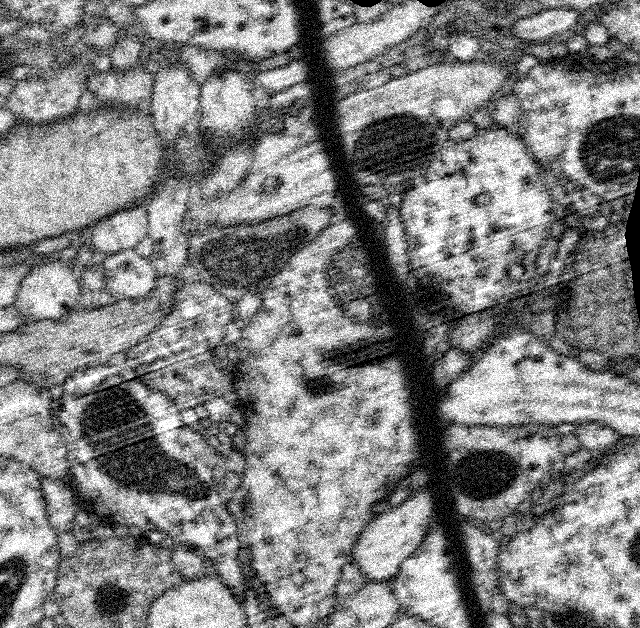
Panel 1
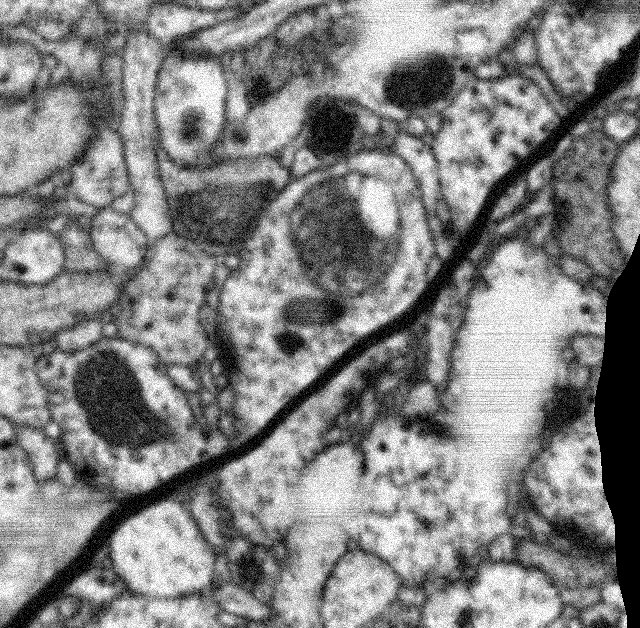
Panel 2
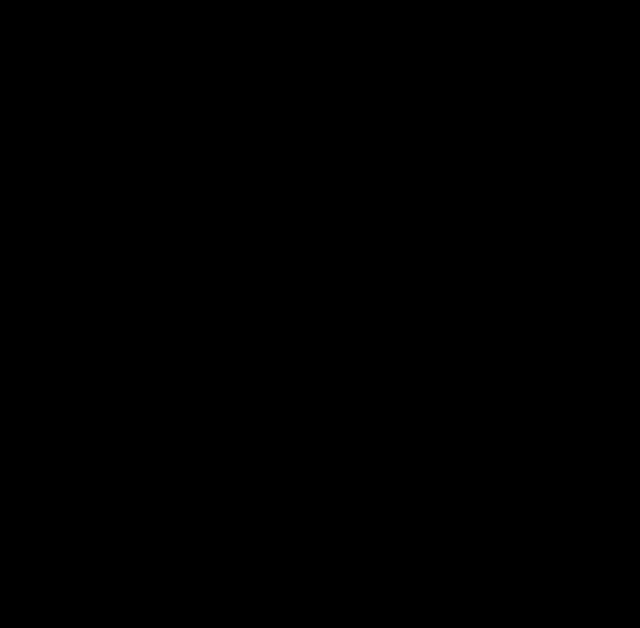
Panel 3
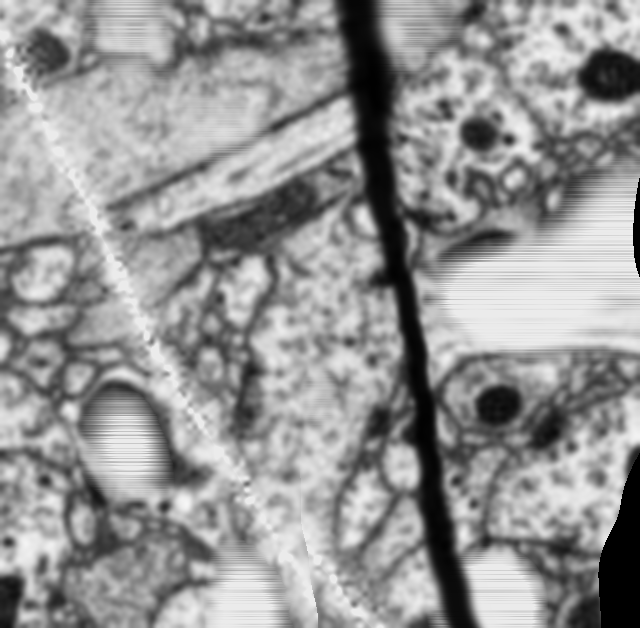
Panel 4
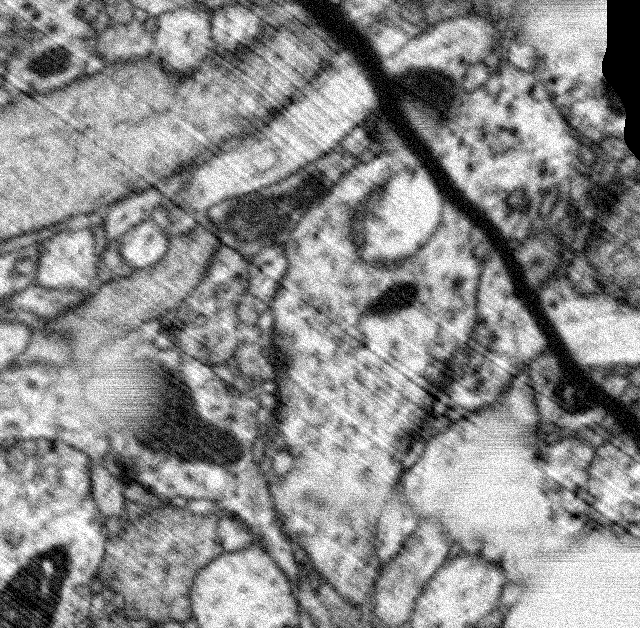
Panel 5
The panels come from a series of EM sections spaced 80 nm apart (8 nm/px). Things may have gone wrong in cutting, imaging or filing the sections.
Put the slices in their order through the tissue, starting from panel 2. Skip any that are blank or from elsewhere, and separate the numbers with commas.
2, 1, 5, 4

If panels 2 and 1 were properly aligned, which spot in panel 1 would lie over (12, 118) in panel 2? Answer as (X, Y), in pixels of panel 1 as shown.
(36, 166)

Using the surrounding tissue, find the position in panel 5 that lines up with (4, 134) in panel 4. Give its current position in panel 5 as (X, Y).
(14, 120)

